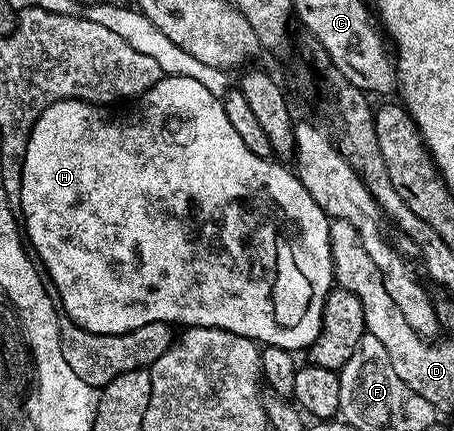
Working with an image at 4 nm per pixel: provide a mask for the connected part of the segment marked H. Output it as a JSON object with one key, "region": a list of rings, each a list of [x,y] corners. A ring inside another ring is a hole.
{"region":[[[163,75],[131,106],[134,108],[130,115],[109,115],[102,107],[105,106],[84,99],[58,99],[40,113],[24,153],[22,188],[16,200],[20,208],[20,223],[37,262],[44,268],[56,292],[65,318],[97,335],[123,335],[153,323],[182,323],[183,328],[224,329],[259,344],[295,353],[310,348],[312,341],[320,337],[324,301],[330,288],[335,286],[330,248],[331,218],[312,199],[312,193],[304,189],[297,174],[273,158],[256,157],[256,153],[240,141],[236,129],[232,129],[228,113],[224,113],[222,99],[208,93],[208,89],[204,89],[204,85],[193,77]]]}

